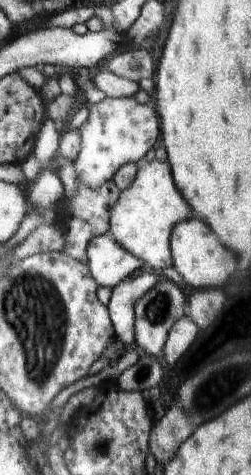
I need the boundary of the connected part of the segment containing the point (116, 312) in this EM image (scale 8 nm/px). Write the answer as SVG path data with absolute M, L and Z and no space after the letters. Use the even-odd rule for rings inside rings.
M143 273L132 280L122 280L112 288L108 308L110 319L115 329L115 337L123 344L134 341L134 322L136 300L155 286L159 278L153 274Z

